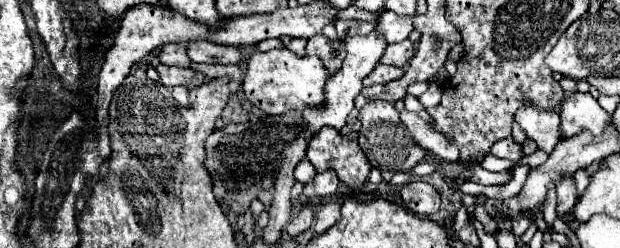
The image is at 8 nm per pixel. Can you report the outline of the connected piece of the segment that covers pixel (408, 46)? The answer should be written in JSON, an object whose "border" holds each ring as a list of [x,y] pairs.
{"border":[[[404,40],[404,42],[398,42],[398,44],[388,44],[380,62],[404,68],[410,62],[410,58],[414,56],[414,50],[416,50],[416,44],[412,40]]]}

